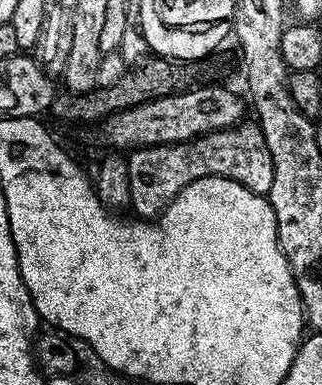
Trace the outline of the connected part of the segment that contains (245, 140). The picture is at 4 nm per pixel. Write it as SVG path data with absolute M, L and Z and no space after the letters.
M242 122L236 128L227 128L224 132L214 132L208 137L209 157L205 168L193 164L192 143L162 146L160 148L139 148L130 151L127 156L129 166L129 204L141 218L157 218L168 208L183 189L193 180L198 180L206 173L226 176L239 182L247 190L268 197L273 181L273 159L271 150L263 138L256 123Z

